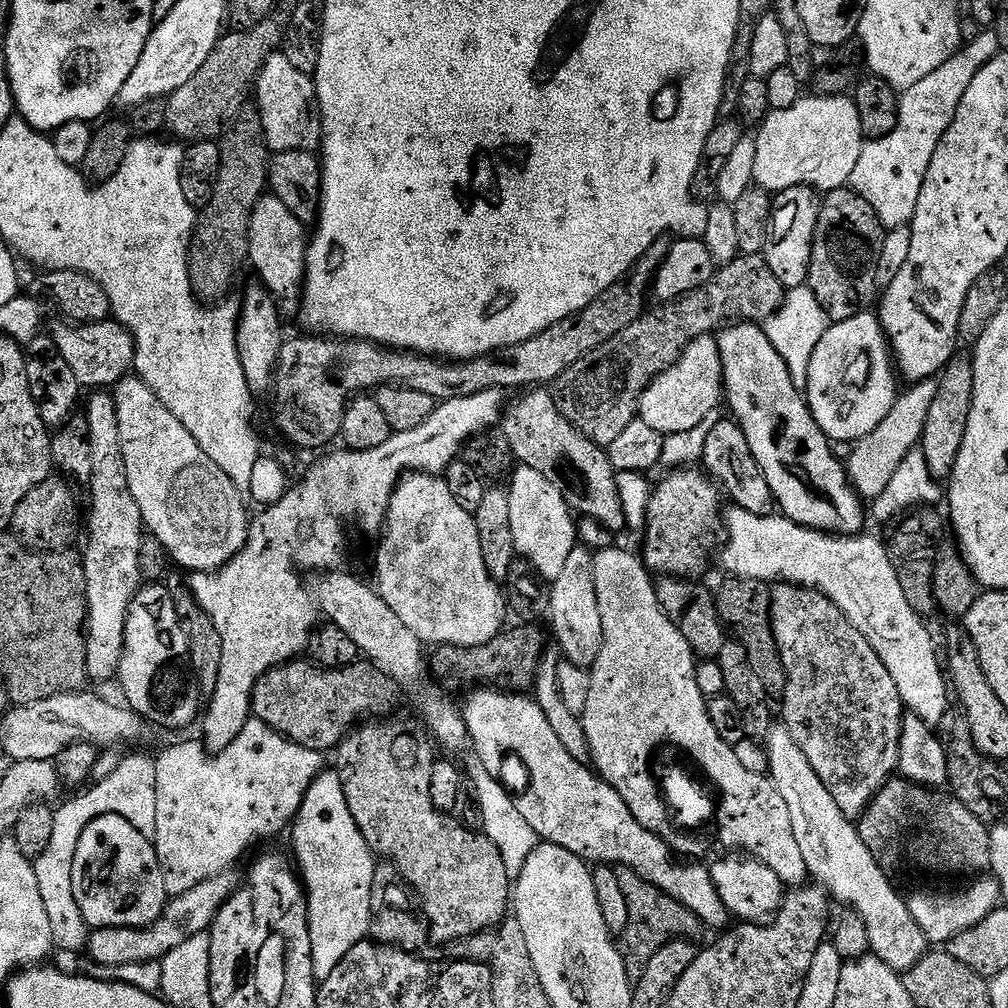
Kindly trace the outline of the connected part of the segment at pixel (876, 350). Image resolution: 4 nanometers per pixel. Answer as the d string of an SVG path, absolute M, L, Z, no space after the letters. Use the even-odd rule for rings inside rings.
M871 311L858 314L854 318L835 321L822 334L822 342L818 342L818 350L814 350L814 358L810 358L806 399L812 416L824 431L829 441L849 440L855 442L866 438L890 414L898 395L898 372L894 367L894 357L890 351L890 341L884 335L884 327L880 325L879 315Z

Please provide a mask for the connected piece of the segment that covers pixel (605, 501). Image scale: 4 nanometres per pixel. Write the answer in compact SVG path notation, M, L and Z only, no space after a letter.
M528 390L517 396L520 397L507 405L502 417L502 431L506 442L510 442L513 457L561 488L568 497L569 508L582 512L587 519L597 520L613 534L624 532L627 520L618 494L617 471L607 451L562 418L562 410L558 410L551 391Z

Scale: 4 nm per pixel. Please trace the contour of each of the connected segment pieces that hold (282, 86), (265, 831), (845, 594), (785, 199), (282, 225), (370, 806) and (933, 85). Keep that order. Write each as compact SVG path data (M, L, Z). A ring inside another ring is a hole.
M273 51L272 55L265 60L260 67L254 81L254 100L256 96L255 111L260 114L264 142L273 153L277 152L312 152L319 149L322 144L322 129L318 123L317 113L314 111L316 104L316 86L312 76L302 74L294 62L285 56L283 51Z
M250 718L246 722L246 726L242 726L242 730L238 734L238 738L234 738L234 742L230 742L230 746L226 746L221 752L210 754L208 749L204 747L199 739L184 740L181 744L172 744L165 750L161 756L155 757L157 766L157 832L154 839L156 853L158 854L158 862L160 868L164 872L164 881L168 887L169 893L179 894L190 890L194 886L198 886L200 880L204 880L218 872L225 872L233 867L232 864L251 844L258 840L264 839L266 836L276 836L280 831L287 829L295 820L298 810L302 806L302 802L306 798L306 790L310 790L310 786L316 781L316 777L325 771L326 764L325 753L315 752L306 746L298 746L294 741L288 740L280 732L275 732L270 726L266 726L266 722Z
M735 506L726 512L726 532L728 541L724 544L724 553L720 560L728 574L746 580L763 580L765 582L783 582L785 584L803 584L805 588L816 588L833 600L850 618L850 622L874 646L878 658L882 658L882 666L890 670L890 678L894 678L894 686L898 686L898 694L904 699L905 709L909 713L922 718L929 726L938 726L950 707L950 684L946 679L942 660L936 657L934 638L928 632L928 626L914 610L910 610L910 602L906 602L906 594L902 594L902 582L898 582L898 574L888 556L888 549L883 539L875 540L872 536L838 536L831 532L820 532L817 528L803 528L783 514L759 516Z
M794 186L775 193L772 202L772 225L768 228L768 241L762 253L764 260L785 290L797 288L808 282L810 254L814 242L814 230L818 226L818 214L822 200L815 188Z
M265 194L248 213L248 260L257 272L259 283L271 290L281 301L302 292L302 269L308 255L306 226L277 196ZM305 232L305 236L304 236ZM284 299L284 300L283 300Z
M380 718L349 731L340 747L335 749L334 768L340 773L346 806L350 806L350 814L354 814L354 822L358 822L358 830L362 830L362 838L366 838L373 853L393 864L403 883L420 895L420 904L424 907L422 916L429 937L435 943L437 940L440 944L452 944L455 940L476 936L487 928L495 929L510 912L510 878L502 854L498 854L498 846L494 846L488 836L463 828L455 815L439 812L434 802L430 802L433 741L419 719L392 719Z
M982 30L978 38L967 41L959 52L942 62L934 74L926 74L922 82L903 92L899 97L900 113L894 131L865 143L862 154L858 154L858 166L854 166L850 187L870 202L885 229L911 225L926 170L934 158L934 150L938 150L938 142L942 142L942 134L946 134L950 122L954 122L962 94L966 94L970 82L974 82L974 74L990 63L1001 48L995 31Z

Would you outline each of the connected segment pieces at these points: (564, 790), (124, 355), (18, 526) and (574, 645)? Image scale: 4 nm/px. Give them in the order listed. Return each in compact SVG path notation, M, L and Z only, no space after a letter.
M480 686L469 692L472 693L464 700L462 715L468 727L471 751L476 751L476 756L480 759L477 760L479 767L495 776L501 775L508 752L524 763L528 770L528 786L524 793L515 799L518 814L526 818L526 823L535 830L543 843L562 846L562 850L570 850L570 854L592 866L632 868L634 874L638 874L643 880L686 906L686 910L693 912L709 929L724 930L729 927L730 913L714 886L711 871L700 864L692 864L696 862L685 862L673 852L665 840L646 830L646 826L642 826L638 818L630 814L630 806L622 802L622 794L618 794L618 790L610 787L591 767L588 769L589 765L585 761L574 758L570 750L562 746L562 741L558 739L558 734L554 734L546 714L542 714L542 706L538 706L538 702L531 695L501 690L496 686Z
M115 319L101 320L99 324L68 326L55 337L55 342L62 350L70 370L78 382L88 390L104 390L114 386L123 377L133 371L136 363L136 342L127 328L117 324Z
M53 474L46 477L18 506L12 515L11 531L19 536L27 548L34 548L37 552L58 552L73 547L76 535L82 532L82 512L80 504L76 501L76 492L71 488L63 475Z
M578 546L566 561L562 574L551 581L548 616L552 620L552 632L556 635L555 645L563 659L574 666L591 669L604 645L602 613L598 611L598 590L594 590L593 553Z

